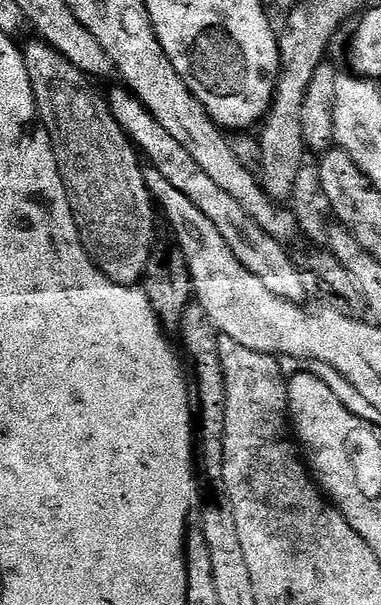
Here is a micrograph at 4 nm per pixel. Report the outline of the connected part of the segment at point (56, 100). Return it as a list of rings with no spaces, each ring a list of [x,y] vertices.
[[[39,38],[25,43],[22,51],[26,74],[30,74],[30,90],[34,90],[40,122],[52,143],[82,246],[106,278],[115,284],[139,285],[158,240],[155,234],[158,214],[144,181],[141,157],[112,117],[107,99],[96,93],[92,85],[95,83],[85,72]]]

